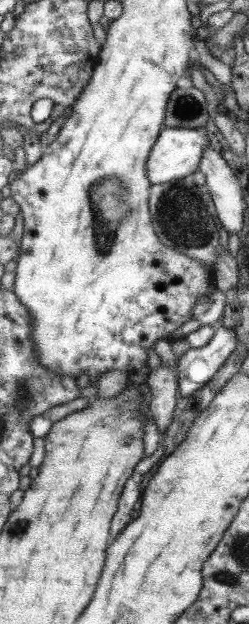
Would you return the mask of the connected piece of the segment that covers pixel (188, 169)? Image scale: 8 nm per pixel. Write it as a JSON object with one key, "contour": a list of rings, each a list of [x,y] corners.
{"contour":[[[166,128],[150,152],[150,183],[168,183],[201,169],[202,154],[209,143],[208,135],[200,128]]]}

